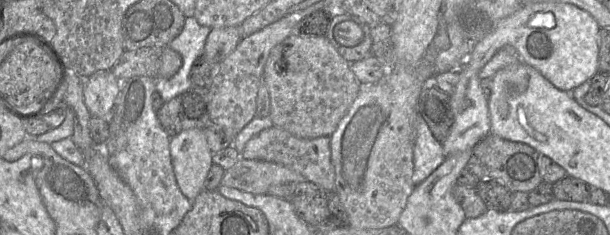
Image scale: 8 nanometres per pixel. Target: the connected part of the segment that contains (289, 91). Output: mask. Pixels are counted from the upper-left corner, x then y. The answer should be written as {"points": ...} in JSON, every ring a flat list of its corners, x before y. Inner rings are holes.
{"points":[[293,34,271,51,264,78,275,126,306,139,331,136,357,98,362,83,326,35]]}

